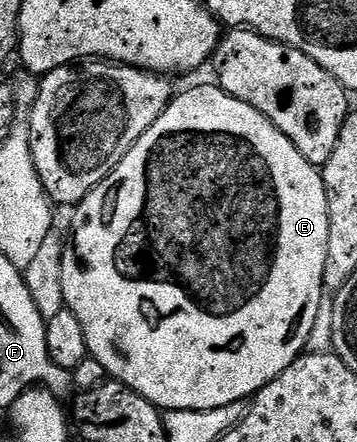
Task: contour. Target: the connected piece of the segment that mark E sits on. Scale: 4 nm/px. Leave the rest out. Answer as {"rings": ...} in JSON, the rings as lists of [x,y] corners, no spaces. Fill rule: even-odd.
{"rings":[[[217,84],[194,86],[191,90],[184,91],[179,98],[178,95],[171,97],[166,106],[166,111],[158,117],[156,124],[152,124],[152,128],[148,128],[148,132],[144,132],[144,136],[140,136],[140,140],[132,148],[132,152],[128,152],[128,156],[124,156],[124,160],[120,160],[120,164],[108,175],[105,182],[96,187],[83,202],[78,203],[73,214],[74,239],[69,239],[68,245],[63,252],[62,280],[65,309],[71,310],[76,316],[76,320],[80,320],[80,328],[84,328],[84,336],[90,349],[89,357],[91,359],[95,358],[110,373],[107,375],[113,381],[123,382],[125,386],[137,392],[140,397],[147,398],[159,410],[163,412],[169,410],[211,410],[212,408],[224,408],[233,402],[246,402],[253,399],[254,395],[261,392],[272,380],[276,380],[281,376],[296,359],[302,357],[307,349],[306,341],[316,324],[316,316],[320,312],[320,304],[324,297],[322,281],[324,280],[326,261],[328,260],[328,220],[330,219],[328,216],[326,185],[322,183],[319,167],[313,166],[294,147],[292,140],[288,140],[288,136],[284,136],[284,132],[277,130],[264,115],[256,112],[256,108],[252,108],[248,104],[236,100],[232,95],[226,94]]]}

